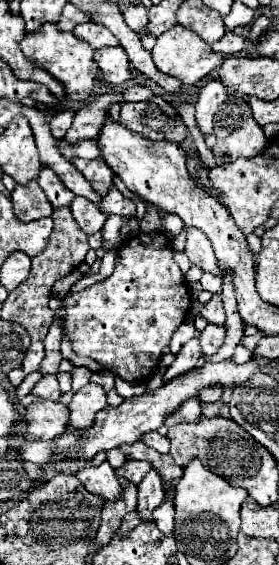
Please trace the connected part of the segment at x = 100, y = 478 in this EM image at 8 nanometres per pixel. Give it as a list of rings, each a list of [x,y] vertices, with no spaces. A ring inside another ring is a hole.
[[[103,462],[97,468],[87,466],[81,472],[77,472],[77,478],[87,492],[101,496],[105,502],[115,502],[117,498],[123,496],[123,488],[115,476],[115,470],[109,466],[109,462]]]

